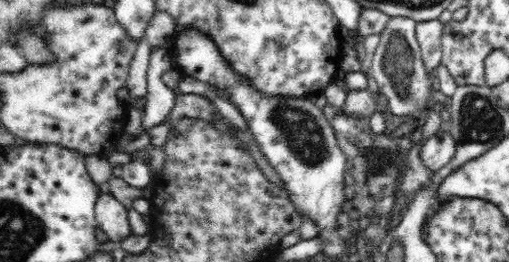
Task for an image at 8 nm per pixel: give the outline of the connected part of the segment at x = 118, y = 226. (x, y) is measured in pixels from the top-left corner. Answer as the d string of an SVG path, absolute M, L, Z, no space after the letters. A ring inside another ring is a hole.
M110 193L101 194L96 201L95 219L111 241L120 243L133 234L128 223L128 209Z

